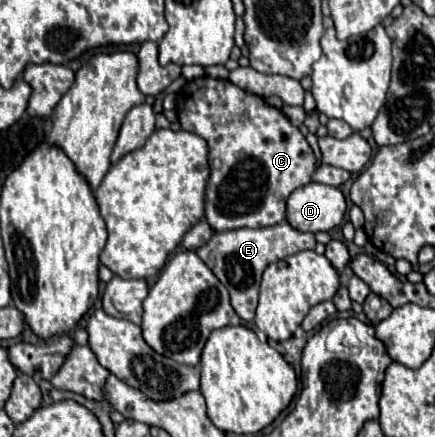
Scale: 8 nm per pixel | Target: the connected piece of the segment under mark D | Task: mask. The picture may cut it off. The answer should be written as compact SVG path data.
M317 182L295 188L285 204L285 218L299 232L327 232L341 224L347 210L339 188Z

